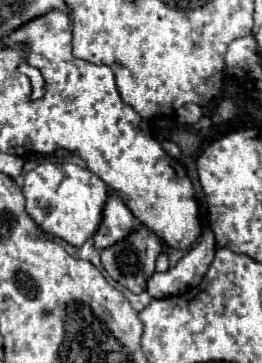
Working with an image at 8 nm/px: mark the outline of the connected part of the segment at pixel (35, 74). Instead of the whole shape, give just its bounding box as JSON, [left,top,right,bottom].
[19,63,45,99]

